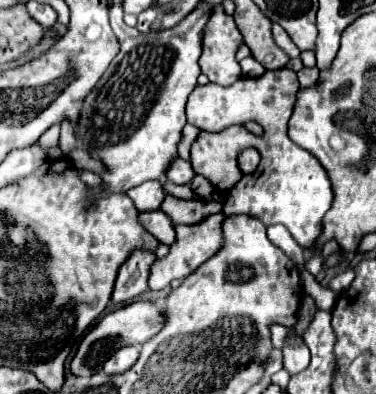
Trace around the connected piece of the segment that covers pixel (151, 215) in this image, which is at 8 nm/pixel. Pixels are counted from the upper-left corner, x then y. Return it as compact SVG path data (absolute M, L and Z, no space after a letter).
M162 210L140 212L140 224L144 224L144 228L148 228L148 232L152 232L152 236L156 236L156 240L160 240L164 244L174 242L174 224Z

